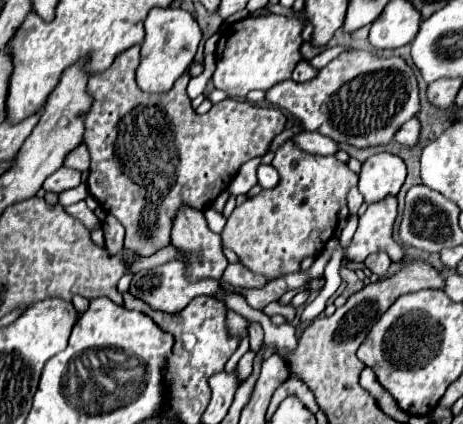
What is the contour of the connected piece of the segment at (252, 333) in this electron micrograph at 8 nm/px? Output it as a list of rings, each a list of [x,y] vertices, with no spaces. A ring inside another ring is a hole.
[[[251,322],[249,324],[249,350],[251,352],[259,352],[259,348],[261,348],[261,344],[263,344],[263,328],[259,326],[259,324],[255,324],[255,322]]]

